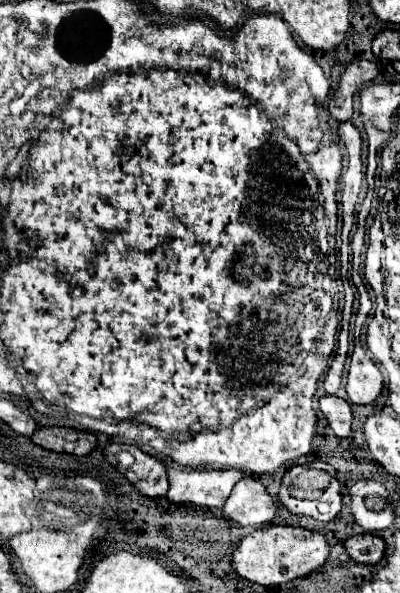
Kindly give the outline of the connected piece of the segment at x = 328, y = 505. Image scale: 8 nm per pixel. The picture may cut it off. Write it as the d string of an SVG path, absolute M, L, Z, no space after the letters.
M336 478L330 480L330 484L324 488L322 496L318 500L298 500L290 496L290 488L280 488L278 492L280 504L288 508L290 514L302 514L308 518L314 518L318 522L330 522L338 516L342 508L342 496L340 496L340 484Z

